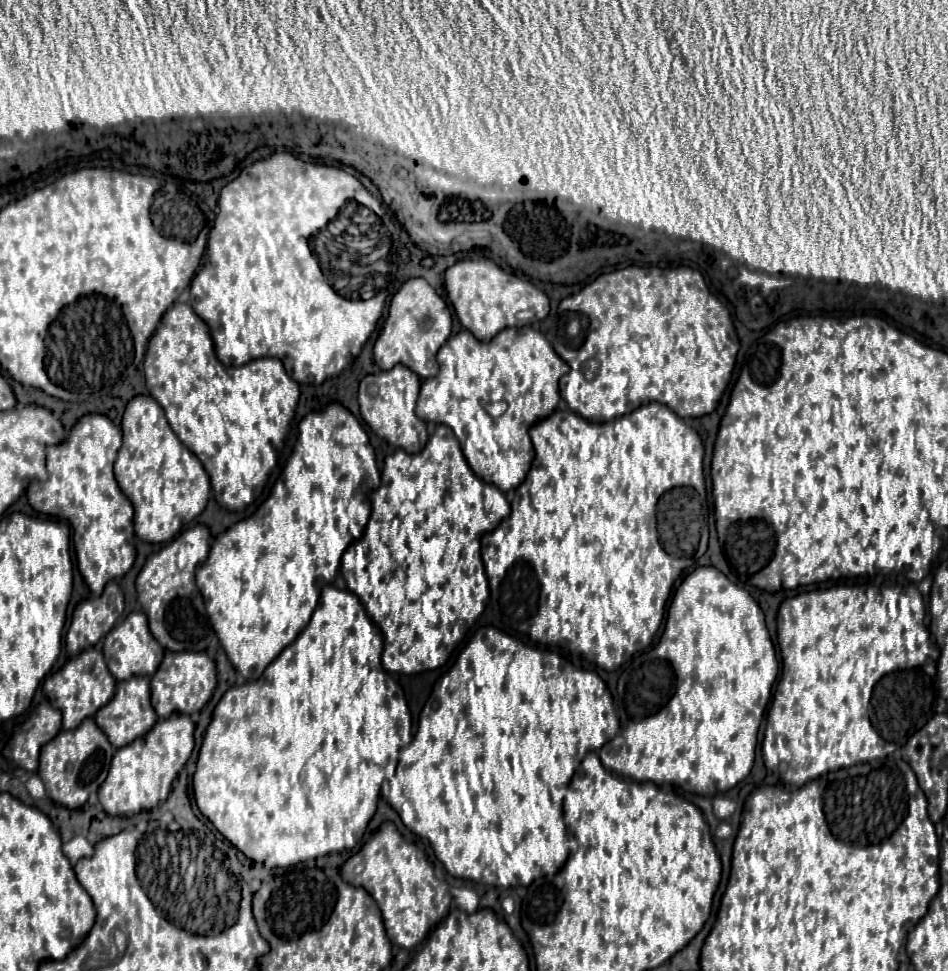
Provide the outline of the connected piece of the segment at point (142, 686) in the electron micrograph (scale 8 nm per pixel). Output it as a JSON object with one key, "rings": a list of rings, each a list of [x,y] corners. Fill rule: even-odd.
{"rings":[[[133,676],[129,680],[117,682],[115,698],[95,714],[97,726],[105,730],[109,742],[113,742],[115,748],[125,746],[125,742],[133,742],[133,738],[141,738],[141,734],[145,734],[145,730],[149,730],[149,726],[153,726],[157,720],[159,718],[149,698],[149,676]]]}

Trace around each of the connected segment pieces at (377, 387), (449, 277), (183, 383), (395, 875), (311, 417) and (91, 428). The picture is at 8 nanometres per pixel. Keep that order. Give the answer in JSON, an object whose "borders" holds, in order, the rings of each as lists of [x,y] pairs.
{"borders":[[[[401,364],[387,372],[369,374],[359,384],[359,406],[363,420],[375,430],[377,436],[385,438],[389,444],[409,454],[419,454],[421,446],[425,446],[425,442],[429,440],[427,424],[415,416],[419,388],[421,388],[419,376]]],[[[461,260],[445,272],[447,296],[465,330],[477,340],[489,342],[505,328],[520,328],[534,320],[543,320],[550,311],[549,298],[530,280],[508,273],[493,260]]],[[[173,304],[165,316],[161,318],[161,324],[159,324],[159,330],[155,330],[155,334],[151,336],[149,340],[149,346],[147,346],[147,354],[145,354],[145,380],[147,380],[147,388],[151,392],[151,396],[163,406],[165,414],[167,414],[167,420],[173,428],[173,432],[177,434],[177,438],[203,462],[209,478],[211,478],[211,488],[213,488],[213,494],[217,498],[217,502],[221,502],[225,508],[233,510],[233,512],[241,512],[245,510],[249,504],[253,504],[261,494],[263,494],[263,488],[273,472],[273,468],[277,466],[277,448],[283,448],[285,446],[285,440],[291,432],[291,422],[293,422],[293,416],[295,416],[295,408],[297,408],[297,402],[299,402],[299,384],[285,372],[285,368],[281,366],[281,360],[279,358],[257,358],[253,362],[247,362],[245,366],[239,366],[239,368],[227,368],[223,366],[215,352],[213,352],[213,340],[211,340],[211,334],[209,334],[209,328],[207,324],[193,312],[193,308],[189,304]]],[[[391,822],[381,824],[369,842],[345,862],[341,876],[353,886],[363,886],[373,896],[381,908],[389,940],[403,948],[421,946],[429,930],[451,910],[453,896],[447,882],[435,878],[433,866],[427,862],[423,850],[405,842]]],[[[329,404],[323,412],[307,414],[301,420],[293,454],[269,498],[251,518],[215,538],[207,562],[197,568],[197,588],[201,588],[207,614],[227,658],[247,682],[259,678],[265,666],[269,666],[269,662],[273,662],[273,658],[277,658],[277,654],[281,654],[281,650],[309,624],[321,586],[335,580],[341,556],[363,536],[371,514],[369,494],[377,490],[379,484],[381,470],[377,470],[367,432],[347,408]]],[[[87,414],[75,424],[67,440],[59,446],[47,446],[49,480],[27,488],[29,504],[37,512],[59,516],[71,524],[79,572],[95,596],[101,594],[105,582],[123,578],[133,568],[137,556],[133,542],[133,506],[113,476],[119,448],[121,430],[107,416]]]]}

